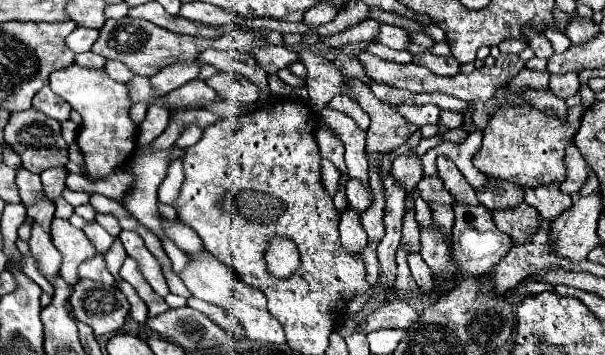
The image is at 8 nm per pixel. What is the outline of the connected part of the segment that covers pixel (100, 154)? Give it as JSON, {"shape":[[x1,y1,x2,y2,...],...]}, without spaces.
{"shape":[[68,65,50,75,50,89,66,99,74,111,82,115,82,125,78,133,78,147,84,155,84,169,86,175,96,179,106,179,116,169,124,167,128,157,134,153,134,137,136,125,130,119,130,95,124,83,110,79,104,69,86,69,80,65]]}

